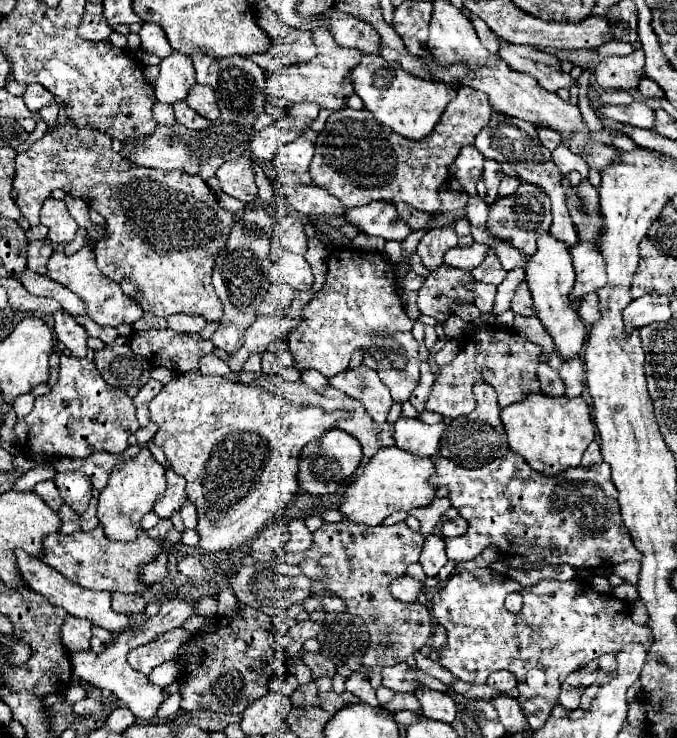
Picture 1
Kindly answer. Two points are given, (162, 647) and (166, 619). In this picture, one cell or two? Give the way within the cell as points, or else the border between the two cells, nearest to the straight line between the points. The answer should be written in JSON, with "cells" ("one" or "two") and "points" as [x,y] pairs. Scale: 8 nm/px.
{"cells":"two","points":[[147,677],[143,673],[133,670],[128,665],[127,656],[129,652],[154,642],[161,634],[169,630],[181,627]]}

